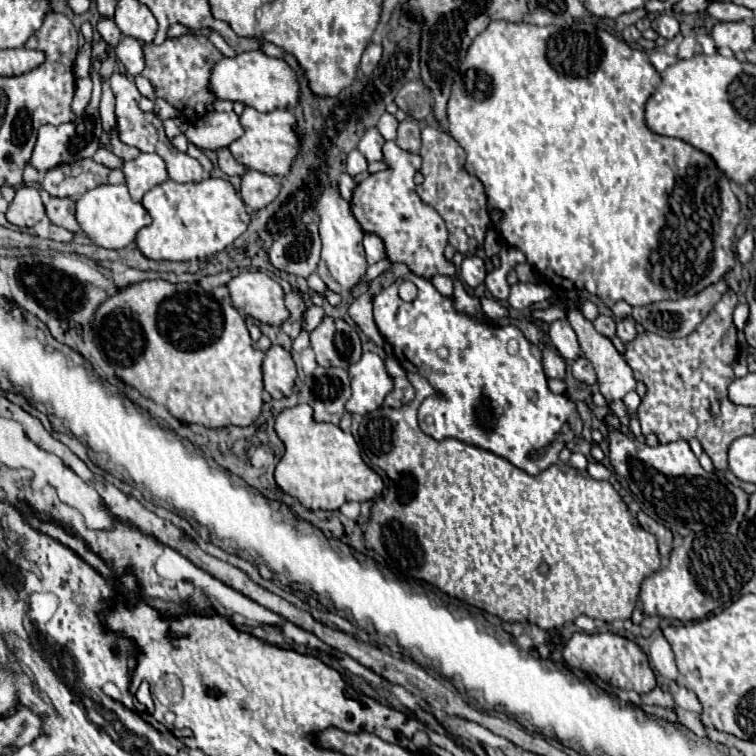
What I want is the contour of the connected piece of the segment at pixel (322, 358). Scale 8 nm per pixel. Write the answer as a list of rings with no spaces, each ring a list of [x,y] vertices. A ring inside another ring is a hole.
[[[323,318],[311,332],[311,348],[319,366],[349,368],[361,358],[359,334],[339,318]]]

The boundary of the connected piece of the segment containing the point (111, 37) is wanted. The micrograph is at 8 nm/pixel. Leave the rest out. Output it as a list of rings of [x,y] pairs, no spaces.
[[[99,16],[99,22],[97,22],[97,32],[101,34],[101,38],[111,44],[113,48],[119,44],[121,40],[121,30],[115,26],[113,18],[105,18],[105,16]]]

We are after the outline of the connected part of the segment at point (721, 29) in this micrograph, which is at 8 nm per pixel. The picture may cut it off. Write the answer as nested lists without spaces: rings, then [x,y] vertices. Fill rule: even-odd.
[[[717,22],[711,28],[711,38],[717,48],[729,48],[731,52],[749,50],[753,46],[753,28],[743,22]]]

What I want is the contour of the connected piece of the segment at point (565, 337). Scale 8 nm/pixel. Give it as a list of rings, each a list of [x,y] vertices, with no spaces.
[[[555,320],[549,324],[549,338],[563,358],[579,358],[581,348],[577,336],[567,320]]]

